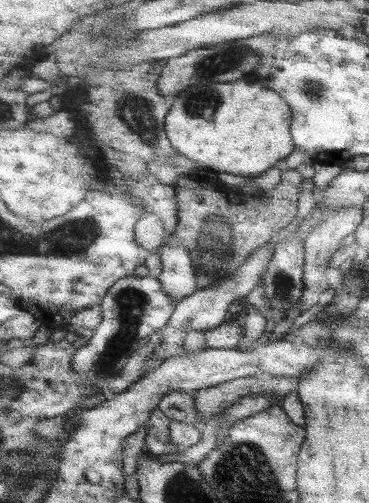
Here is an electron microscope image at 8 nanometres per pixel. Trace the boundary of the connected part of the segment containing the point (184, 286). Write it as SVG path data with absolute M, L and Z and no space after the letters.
M175 232L170 233L169 240L158 253L163 262L159 279L173 301L179 303L194 294L199 289L196 267L186 247L175 237Z

